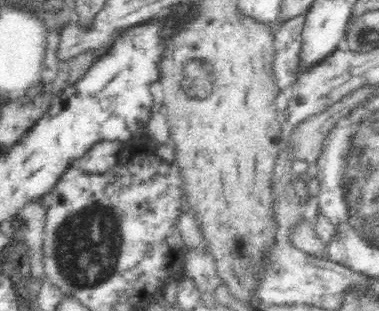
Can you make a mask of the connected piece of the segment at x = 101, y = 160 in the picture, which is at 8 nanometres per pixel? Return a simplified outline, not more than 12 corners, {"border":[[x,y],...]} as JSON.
{"border":[[99,141],[72,167],[102,174],[118,163],[124,141]]}

